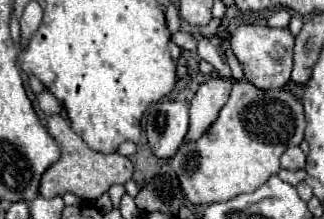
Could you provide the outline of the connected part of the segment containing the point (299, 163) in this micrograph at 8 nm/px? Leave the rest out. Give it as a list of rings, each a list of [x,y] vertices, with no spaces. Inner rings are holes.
[[[299,146],[289,148],[283,156],[281,156],[281,168],[285,170],[301,170],[305,166],[305,154]]]

